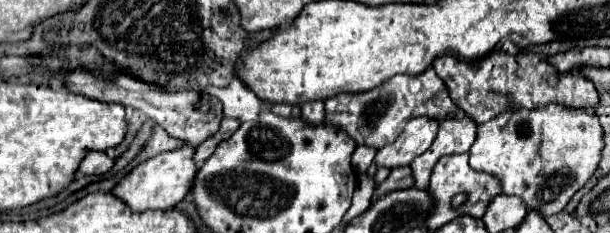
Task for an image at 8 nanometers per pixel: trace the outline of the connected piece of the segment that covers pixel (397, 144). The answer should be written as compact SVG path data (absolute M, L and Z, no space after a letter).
M414 117L412 121L408 121L408 125L404 127L404 131L400 133L400 137L394 143L378 149L378 153L374 157L376 167L394 169L394 167L410 165L414 157L422 155L432 145L436 131L438 131L436 119Z

